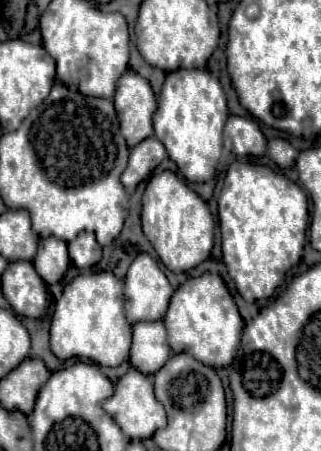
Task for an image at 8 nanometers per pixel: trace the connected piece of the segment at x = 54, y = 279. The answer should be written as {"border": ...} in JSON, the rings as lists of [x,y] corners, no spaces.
{"border":[[[49,236],[39,242],[37,256],[33,260],[33,266],[37,274],[47,282],[47,284],[57,284],[65,270],[69,268],[69,256],[67,256],[67,242]]]}

